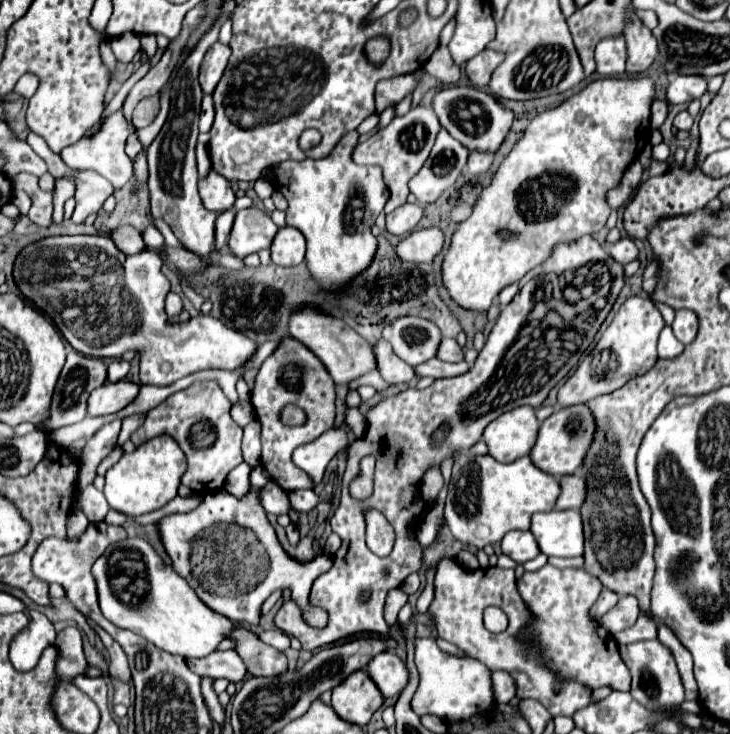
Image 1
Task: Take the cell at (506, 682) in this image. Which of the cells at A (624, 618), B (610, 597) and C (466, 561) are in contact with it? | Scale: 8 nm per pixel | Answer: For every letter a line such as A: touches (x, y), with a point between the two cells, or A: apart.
A: apart
B: apart
C: apart

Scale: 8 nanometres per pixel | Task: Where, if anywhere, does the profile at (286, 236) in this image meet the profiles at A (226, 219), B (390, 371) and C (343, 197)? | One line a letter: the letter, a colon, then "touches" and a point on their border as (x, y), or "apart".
A: apart
B: apart
C: touches (302, 235)

